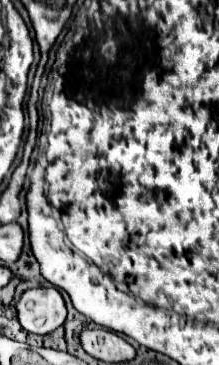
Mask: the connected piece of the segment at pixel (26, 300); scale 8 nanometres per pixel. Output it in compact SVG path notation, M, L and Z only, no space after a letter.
M55 286L27 290L17 304L17 312L21 326L33 334L51 334L67 318L65 300Z

